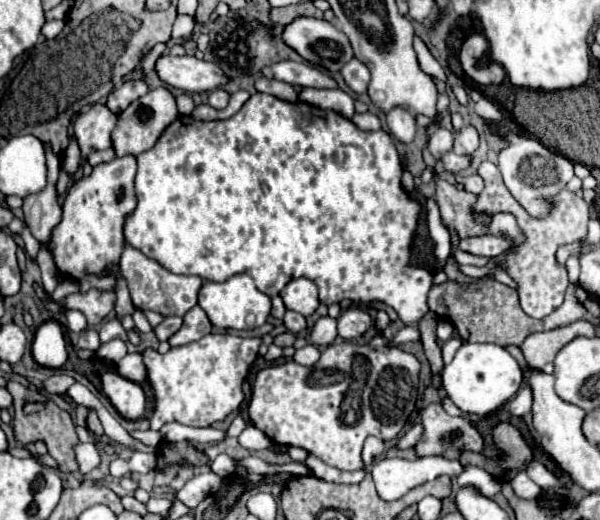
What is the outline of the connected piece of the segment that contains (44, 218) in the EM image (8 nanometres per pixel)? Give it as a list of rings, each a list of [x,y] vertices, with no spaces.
[[[46,151],[46,167],[48,167],[46,189],[42,189],[42,193],[32,193],[30,197],[24,197],[24,205],[22,205],[24,221],[40,243],[50,241],[50,229],[62,219],[60,201],[58,201],[58,193],[56,193],[60,157]]]

